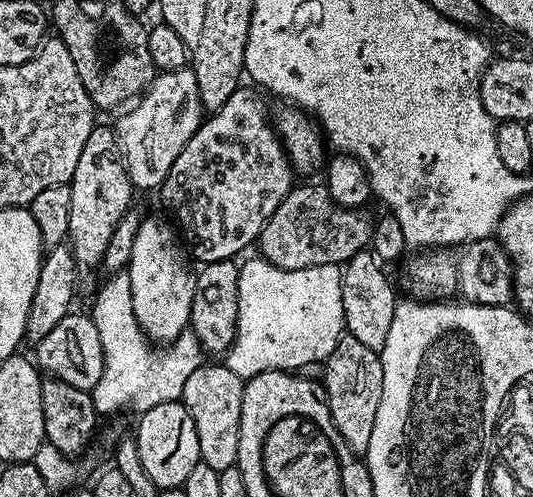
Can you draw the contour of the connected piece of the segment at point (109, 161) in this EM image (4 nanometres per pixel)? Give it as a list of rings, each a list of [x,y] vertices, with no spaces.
[[[101,123],[94,124],[91,135],[87,135],[87,147],[79,155],[75,175],[69,182],[71,187],[71,223],[67,244],[77,264],[78,278],[89,277],[98,268],[102,268],[107,243],[115,235],[119,219],[134,204],[135,186],[131,183],[129,172],[121,155],[121,146],[117,143],[117,134]]]

